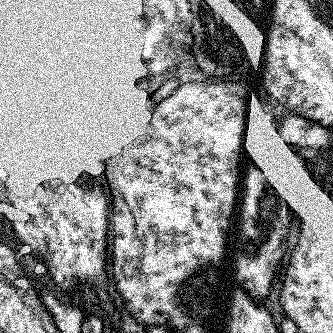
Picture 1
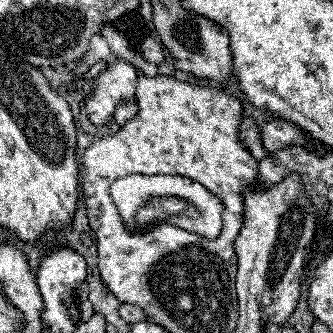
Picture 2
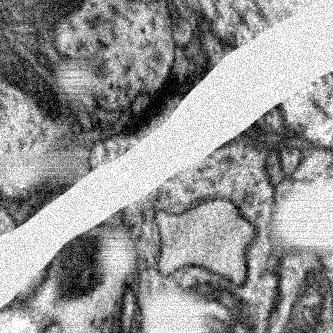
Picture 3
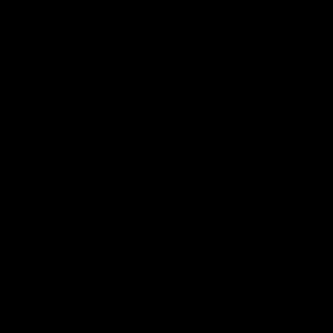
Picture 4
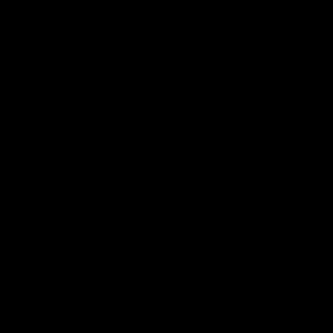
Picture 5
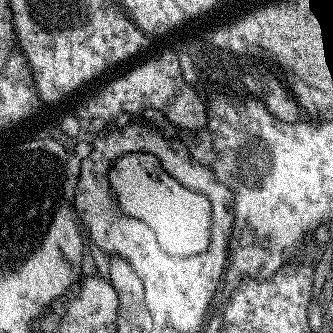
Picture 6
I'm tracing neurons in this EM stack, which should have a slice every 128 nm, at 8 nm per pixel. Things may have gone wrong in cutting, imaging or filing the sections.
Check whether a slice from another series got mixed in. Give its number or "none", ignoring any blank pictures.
none

